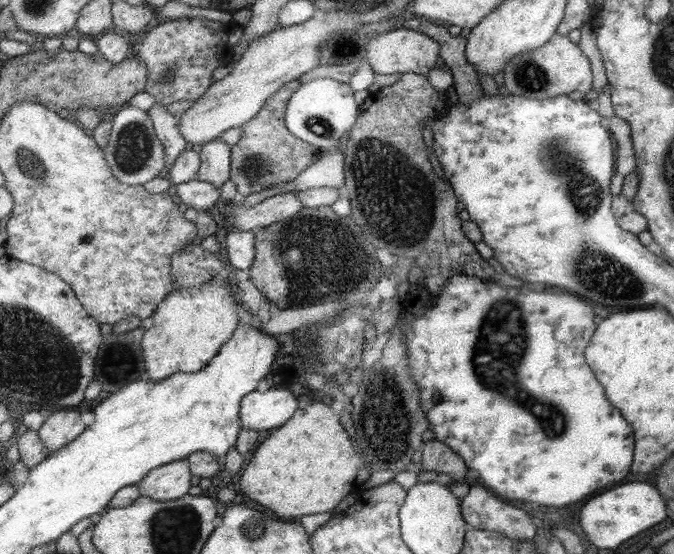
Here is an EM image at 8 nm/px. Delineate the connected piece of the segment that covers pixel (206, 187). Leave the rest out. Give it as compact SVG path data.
M196 178L191 181L176 185L176 199L181 203L187 204L194 210L207 211L214 206L220 191L214 184L198 181Z

